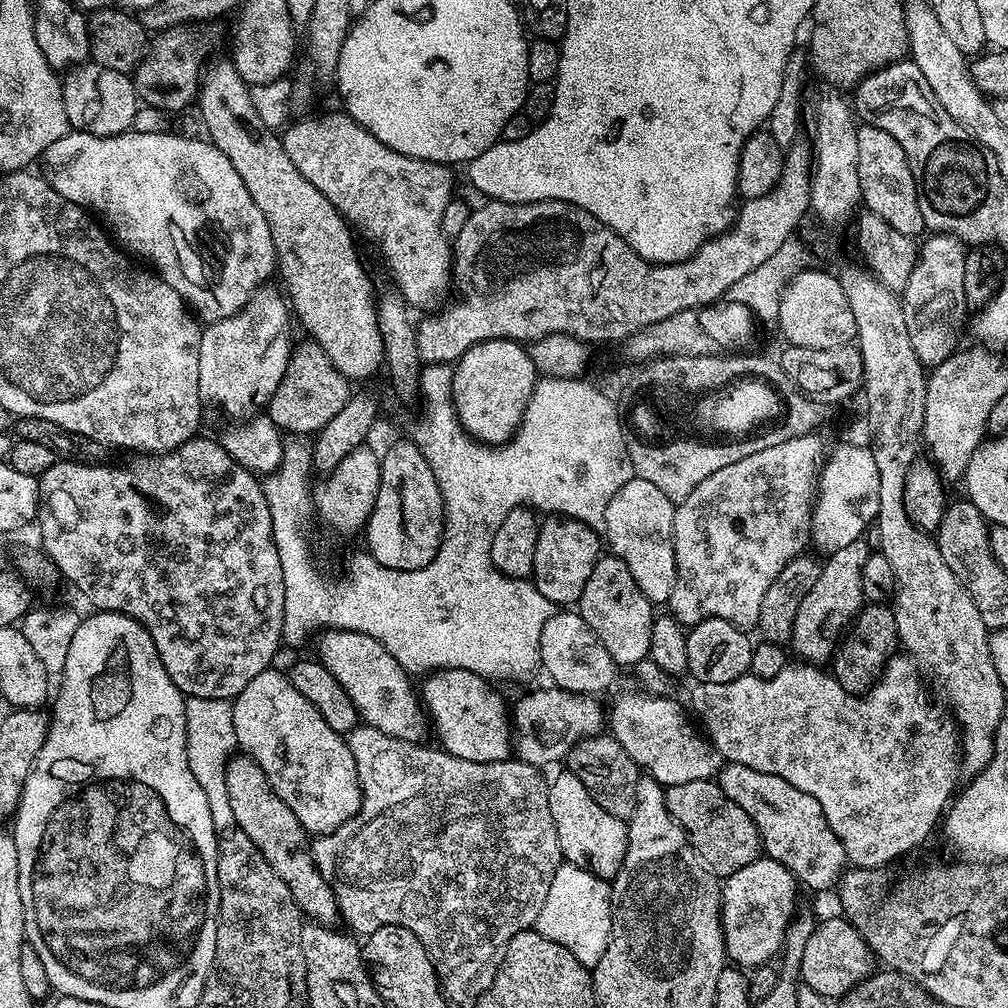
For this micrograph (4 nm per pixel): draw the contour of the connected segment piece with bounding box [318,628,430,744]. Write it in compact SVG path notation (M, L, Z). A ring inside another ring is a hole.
M341 628L325 633L320 640L318 659L334 678L338 678L338 686L350 694L350 702L354 702L361 721L367 727L382 730L382 734L390 734L390 738L421 743L427 732L429 735L430 721L414 684L412 688L413 677L408 669L384 649L382 642L370 638L370 634L347 632Z

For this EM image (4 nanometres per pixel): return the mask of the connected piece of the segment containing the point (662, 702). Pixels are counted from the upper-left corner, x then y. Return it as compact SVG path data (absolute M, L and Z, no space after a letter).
M628 690L615 698L609 728L637 767L665 787L713 779L726 761L712 741L702 735L701 729L688 721L689 713L686 710L684 713L681 704L672 698L638 690Z

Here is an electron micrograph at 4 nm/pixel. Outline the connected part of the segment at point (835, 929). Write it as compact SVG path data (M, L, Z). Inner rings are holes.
M835 915L817 923L814 934L810 934L810 939L806 941L806 951L802 953L800 978L803 987L820 998L845 996L851 988L857 988L862 981L873 975L878 964L871 946L864 941L858 929L849 920L845 920L843 915Z

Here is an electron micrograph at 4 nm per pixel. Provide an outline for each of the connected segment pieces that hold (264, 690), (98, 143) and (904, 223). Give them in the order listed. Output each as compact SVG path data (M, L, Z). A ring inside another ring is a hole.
M275 667L267 668L262 674L258 674L232 700L234 710L234 734L237 745L262 766L270 786L294 810L294 818L302 822L304 831L316 836L324 836L328 832L338 830L348 820L353 820L360 809L360 779L358 778L358 766L354 762L354 754L350 754L350 746L347 739L341 733L330 730L326 718L310 706L310 701L302 698L298 690L288 680L283 671L276 672Z
M70 130L54 146L44 151L42 157L42 175L50 187L58 190L62 198L92 211L95 215L102 214L103 223L110 222L113 237L120 243L121 249L129 255L138 254L150 262L153 271L158 274L166 284L169 284L197 317L206 324L220 321L238 312L251 299L253 293L263 285L275 273L277 269L276 251L274 250L273 238L270 235L269 223L266 222L262 210L254 203L245 182L239 177L238 172L231 165L230 160L211 141L196 138L184 138L178 132L163 132L162 134L142 134L135 130L129 130L118 135L98 136L86 132Z
M872 125L858 129L858 176L862 187L862 202L875 216L888 220L894 230L907 236L917 237L925 231L922 210L918 202L919 188L910 170L905 151L890 134Z

